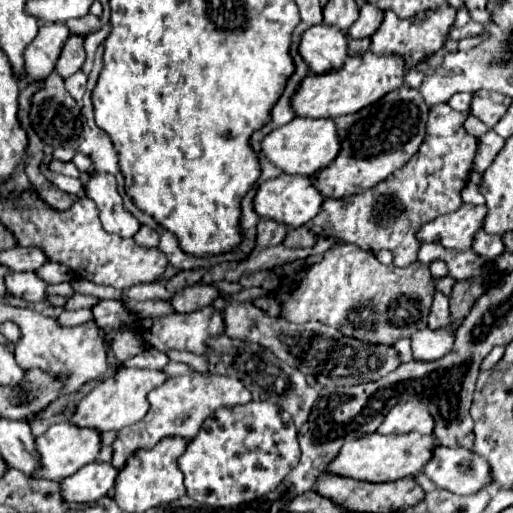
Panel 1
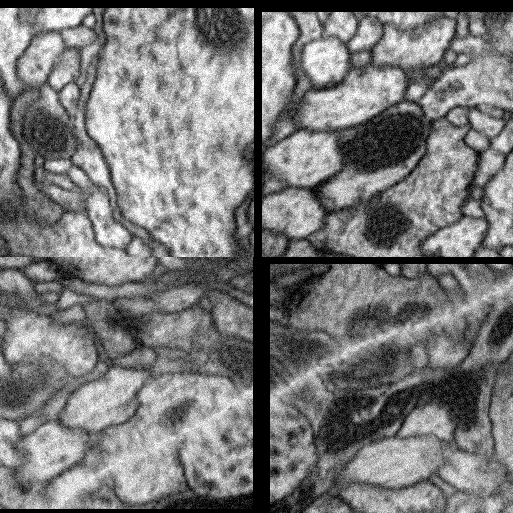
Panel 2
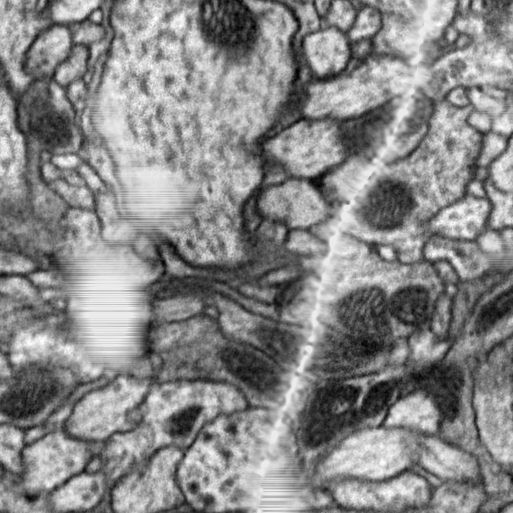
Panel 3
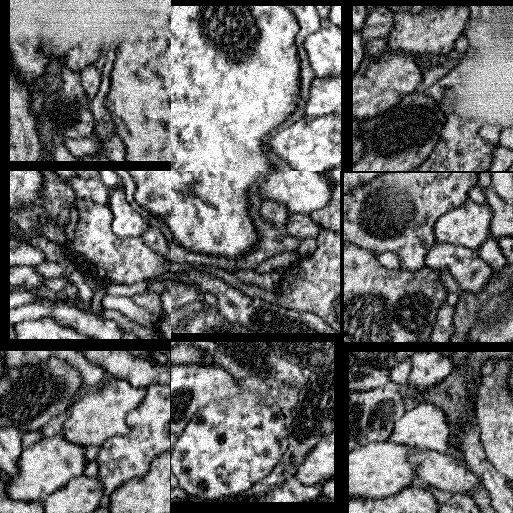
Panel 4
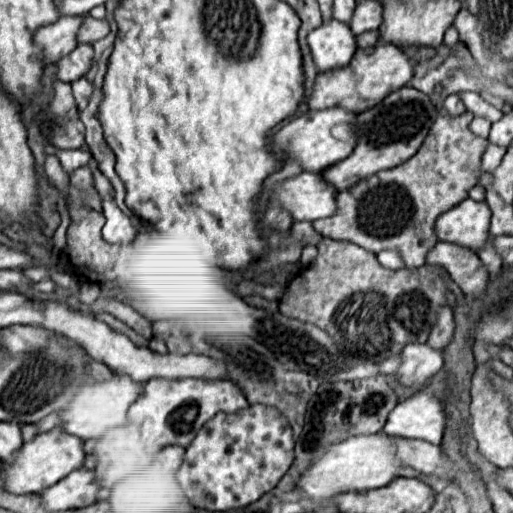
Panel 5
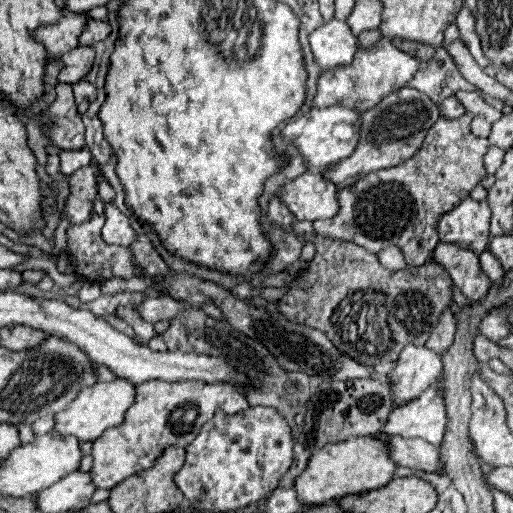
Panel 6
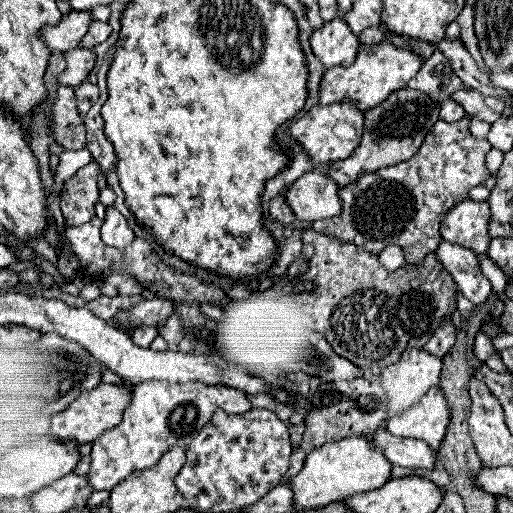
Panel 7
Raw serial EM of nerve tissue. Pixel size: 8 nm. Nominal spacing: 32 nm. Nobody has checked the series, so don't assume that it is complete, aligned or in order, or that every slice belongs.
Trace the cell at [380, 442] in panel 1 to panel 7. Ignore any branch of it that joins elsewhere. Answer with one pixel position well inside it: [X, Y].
[334, 472]

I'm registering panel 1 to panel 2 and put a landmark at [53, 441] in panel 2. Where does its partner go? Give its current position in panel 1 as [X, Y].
[62, 443]

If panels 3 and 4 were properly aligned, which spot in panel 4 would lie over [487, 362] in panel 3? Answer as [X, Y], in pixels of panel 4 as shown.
[492, 377]

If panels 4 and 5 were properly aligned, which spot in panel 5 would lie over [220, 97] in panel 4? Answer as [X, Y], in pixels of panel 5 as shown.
[221, 92]

